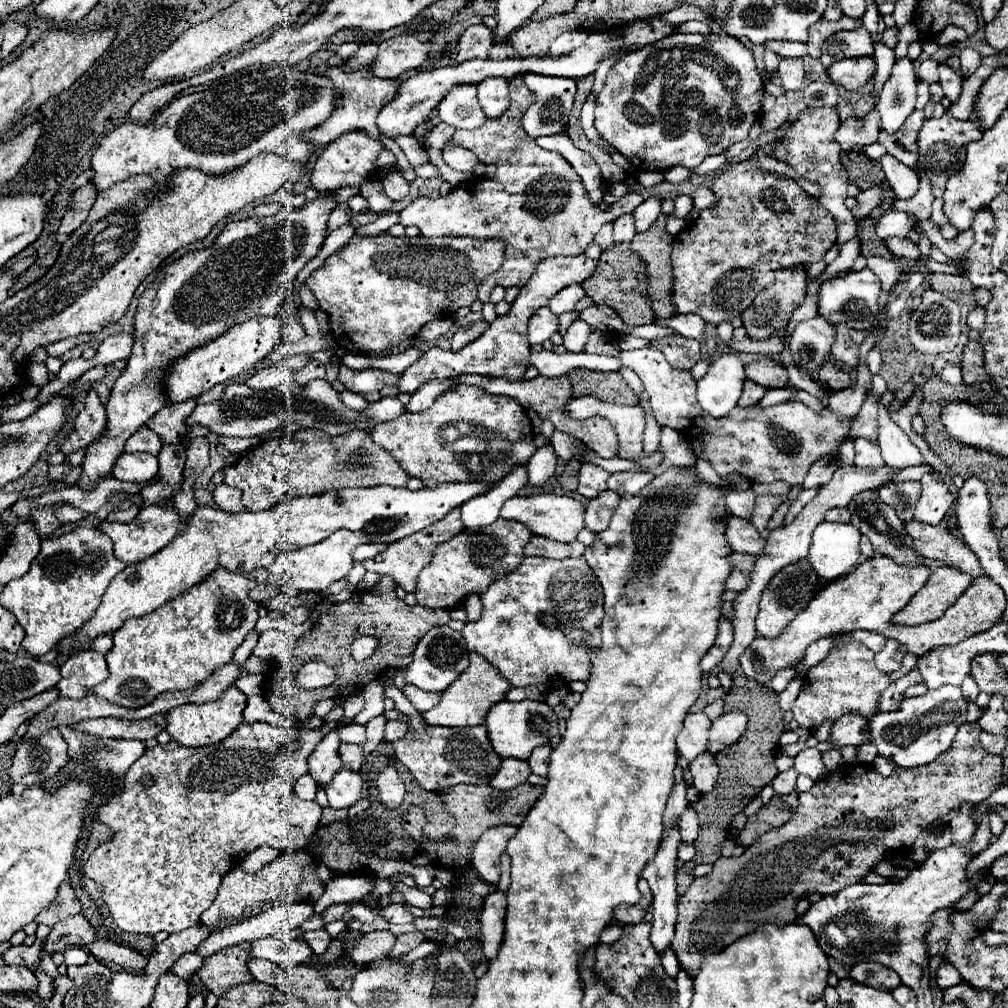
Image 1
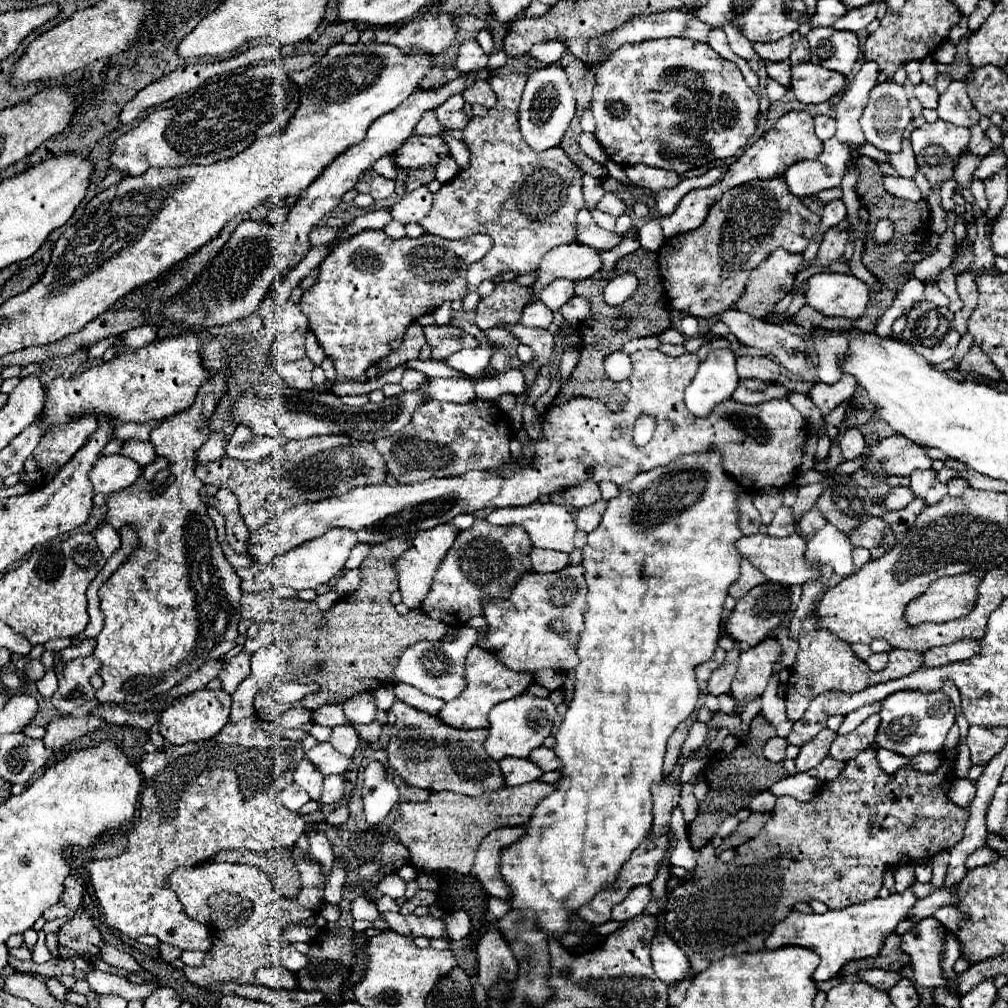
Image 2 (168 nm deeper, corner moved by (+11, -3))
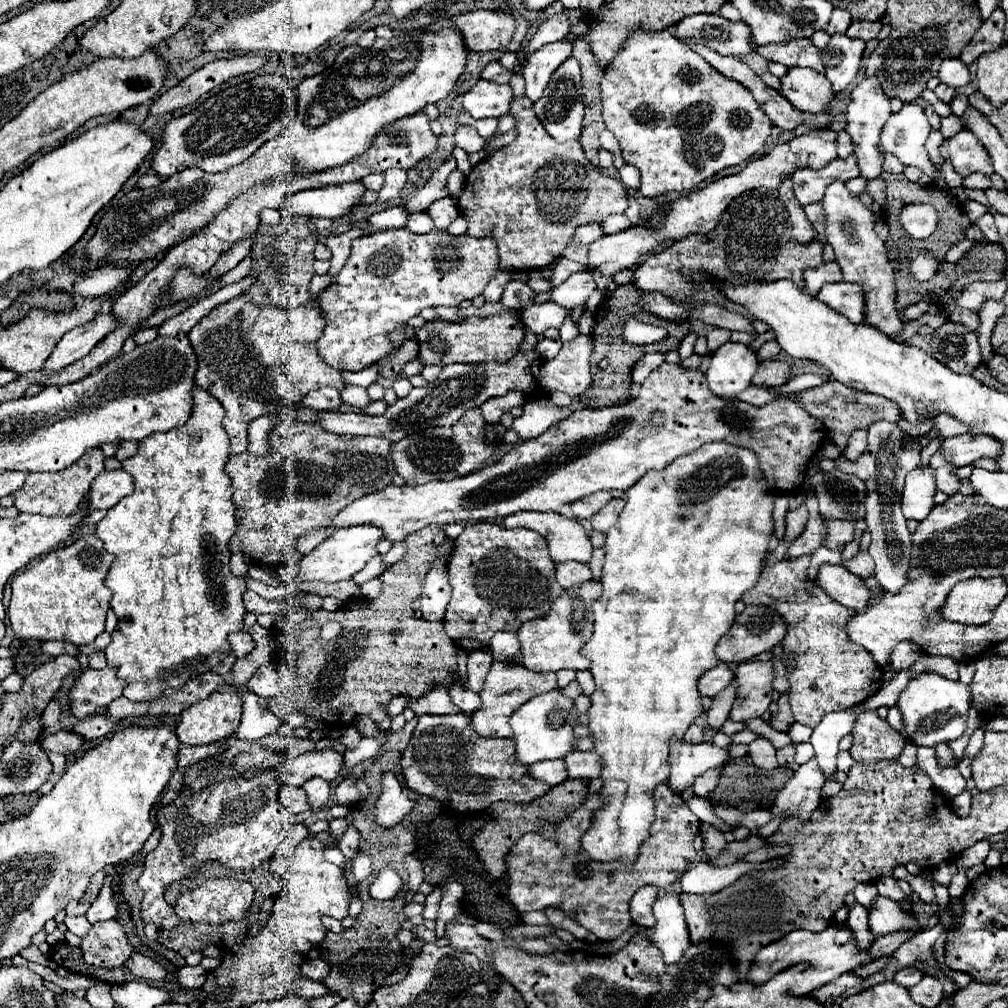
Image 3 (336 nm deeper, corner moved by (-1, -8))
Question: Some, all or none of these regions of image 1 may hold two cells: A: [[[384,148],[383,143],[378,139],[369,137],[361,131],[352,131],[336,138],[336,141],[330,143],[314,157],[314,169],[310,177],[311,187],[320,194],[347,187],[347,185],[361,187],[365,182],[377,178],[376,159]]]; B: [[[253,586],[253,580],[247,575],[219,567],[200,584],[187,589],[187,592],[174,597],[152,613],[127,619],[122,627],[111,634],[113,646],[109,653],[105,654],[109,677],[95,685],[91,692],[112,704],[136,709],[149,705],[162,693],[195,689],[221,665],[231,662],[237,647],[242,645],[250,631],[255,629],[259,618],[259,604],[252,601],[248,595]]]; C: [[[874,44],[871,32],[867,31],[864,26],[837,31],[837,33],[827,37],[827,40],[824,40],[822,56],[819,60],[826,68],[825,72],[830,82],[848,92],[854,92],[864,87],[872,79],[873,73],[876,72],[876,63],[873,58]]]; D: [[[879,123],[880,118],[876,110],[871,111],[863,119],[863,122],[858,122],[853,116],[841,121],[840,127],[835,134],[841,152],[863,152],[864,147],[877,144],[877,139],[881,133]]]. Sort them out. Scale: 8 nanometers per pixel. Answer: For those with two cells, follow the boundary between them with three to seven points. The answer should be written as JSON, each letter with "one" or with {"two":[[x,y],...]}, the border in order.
{"A":"one","B":"one","C":{"two":[[872,57],[846,57],[833,61],[826,68]]},"D":"one"}

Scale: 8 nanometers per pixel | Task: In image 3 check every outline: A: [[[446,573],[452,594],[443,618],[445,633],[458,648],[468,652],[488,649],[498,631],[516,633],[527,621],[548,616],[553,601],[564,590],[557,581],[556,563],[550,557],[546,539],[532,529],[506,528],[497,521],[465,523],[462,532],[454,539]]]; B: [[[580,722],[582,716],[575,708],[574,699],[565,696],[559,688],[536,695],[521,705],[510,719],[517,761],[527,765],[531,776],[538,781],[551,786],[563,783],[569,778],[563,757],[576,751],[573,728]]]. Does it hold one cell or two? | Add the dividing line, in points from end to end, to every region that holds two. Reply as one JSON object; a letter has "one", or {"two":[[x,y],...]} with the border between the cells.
{"A":"one","B":{"two":[[562,759],[539,760],[528,766]]}}

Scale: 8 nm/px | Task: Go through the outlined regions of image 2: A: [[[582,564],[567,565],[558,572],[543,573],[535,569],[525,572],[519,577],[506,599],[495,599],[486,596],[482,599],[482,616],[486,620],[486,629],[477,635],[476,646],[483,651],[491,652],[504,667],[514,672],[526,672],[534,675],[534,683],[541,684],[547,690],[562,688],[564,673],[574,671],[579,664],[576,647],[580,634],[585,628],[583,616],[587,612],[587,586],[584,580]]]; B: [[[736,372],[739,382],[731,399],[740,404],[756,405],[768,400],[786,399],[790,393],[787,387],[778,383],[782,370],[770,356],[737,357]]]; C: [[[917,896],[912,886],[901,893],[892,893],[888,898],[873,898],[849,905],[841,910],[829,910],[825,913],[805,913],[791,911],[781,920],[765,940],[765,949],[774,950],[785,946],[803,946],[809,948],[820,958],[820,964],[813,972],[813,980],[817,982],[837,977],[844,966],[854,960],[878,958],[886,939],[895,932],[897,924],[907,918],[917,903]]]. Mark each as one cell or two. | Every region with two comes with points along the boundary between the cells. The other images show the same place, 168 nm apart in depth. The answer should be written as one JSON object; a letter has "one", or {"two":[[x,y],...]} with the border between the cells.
{"A":{"two":[[563,673],[545,668],[533,674]]},"B":{"two":[[739,379],[756,378],[766,383],[777,383]]},"C":"one"}

